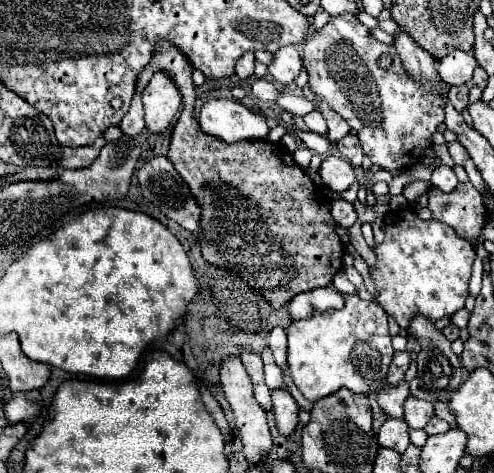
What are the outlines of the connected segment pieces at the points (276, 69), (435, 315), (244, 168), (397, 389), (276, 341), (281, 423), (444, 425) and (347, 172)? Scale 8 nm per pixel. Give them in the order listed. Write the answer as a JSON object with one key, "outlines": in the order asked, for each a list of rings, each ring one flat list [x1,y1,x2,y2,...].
{"outlines":[[[288,44,286,48,280,48,278,52,274,52,274,60,268,66,268,72,272,74,272,78,284,86,294,82,300,70,302,70,302,58,294,44]],[[408,208,388,212,384,216,384,232,384,242,376,248,378,264,368,270,376,286,376,302,398,326,408,328,414,316,426,316,436,322,464,308,476,256,470,242,460,240,450,226,436,220,426,222]],[[168,42,160,44,152,62,138,76,138,94,144,92,156,70,170,74,184,102,180,124,176,124,172,132,168,158,202,208,202,256,210,264,224,266,228,272,234,272,234,276,242,276,242,280,246,280,250,288,260,290,274,308,288,304,302,292,332,286,336,272,342,270,344,246,334,232,326,194,320,190,317,194,312,180,280,142,242,140,226,144,220,138,204,134,194,116,197,95,192,80,193,66,178,48]],[[400,382,398,386,382,386,376,394,376,400,378,400,378,406,382,408,382,412,388,416,388,418,402,418,404,412,402,412,402,404,404,400,408,398,408,382]],[[276,326,270,330,270,336,268,336,268,346,272,348,272,354,274,354,274,360,276,364,286,370,286,332,284,328]],[[272,390,272,402,274,402,274,416,276,426,282,436,290,436,298,424,298,404,290,396,288,390]],[[432,416,424,430,426,430,426,434,428,434,428,436,432,436,432,434,444,434,444,432,448,432,448,430,450,430,450,426,448,426,448,422,444,422,442,418]],[[328,156,324,158,322,166,320,166,320,176,322,176,322,182,332,188,334,192,342,192,342,190,348,190,350,184,356,180,356,174,354,174,354,168,342,160,340,156]]]}

